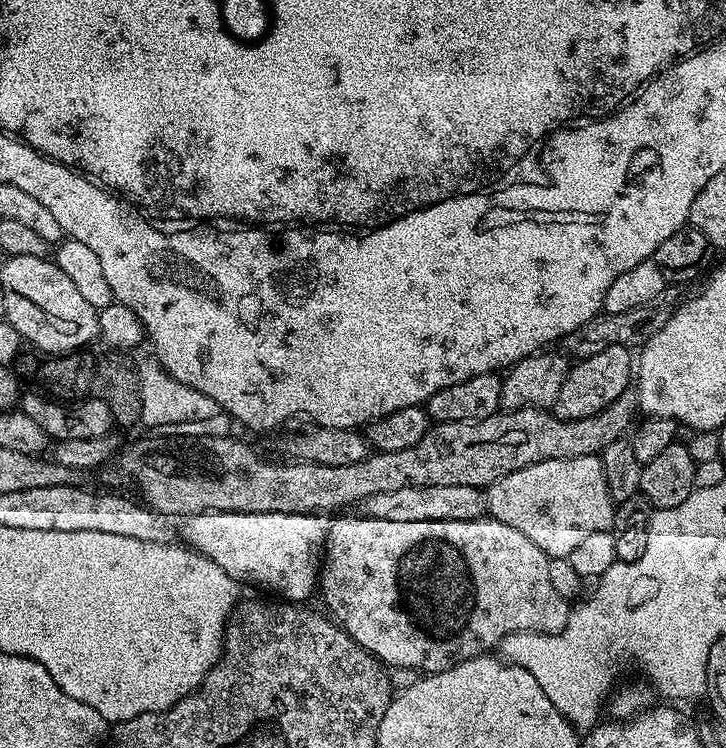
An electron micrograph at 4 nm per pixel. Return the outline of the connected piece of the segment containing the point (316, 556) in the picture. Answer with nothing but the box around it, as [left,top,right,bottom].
[178,512,326,602]

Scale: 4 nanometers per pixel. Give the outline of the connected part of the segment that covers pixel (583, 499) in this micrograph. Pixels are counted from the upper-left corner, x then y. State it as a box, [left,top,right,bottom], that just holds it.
[484,455,616,558]

